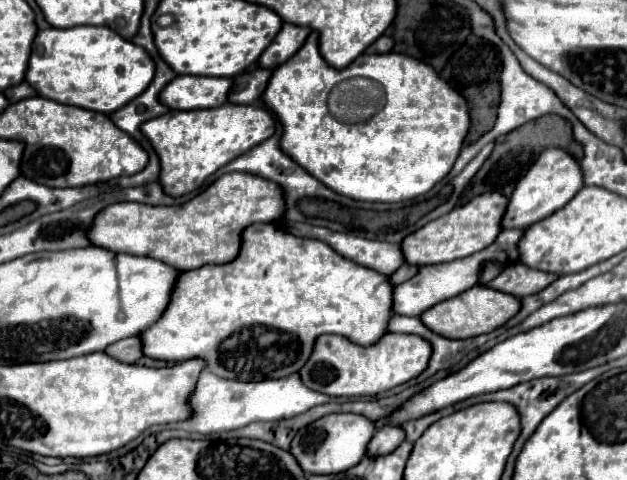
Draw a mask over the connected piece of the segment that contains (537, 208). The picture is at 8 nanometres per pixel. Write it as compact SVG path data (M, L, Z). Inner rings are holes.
M546 149L528 169L528 173L518 181L506 213L502 217L502 229L526 229L532 223L552 215L554 211L562 209L580 189L582 189L582 171L576 159L572 159L562 149Z

